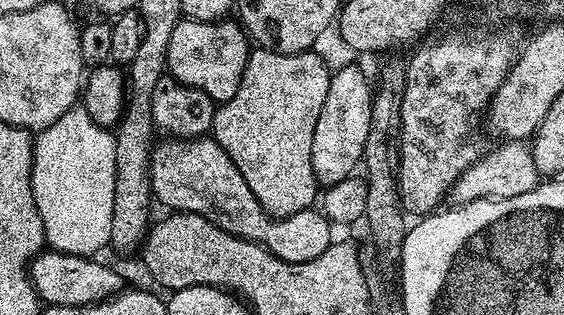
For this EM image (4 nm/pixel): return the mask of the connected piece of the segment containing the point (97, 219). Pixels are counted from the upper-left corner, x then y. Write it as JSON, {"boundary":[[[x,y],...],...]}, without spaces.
{"boundary":[[[82,106],[70,109],[58,122],[35,133],[32,193],[49,249],[91,257],[99,248],[109,247],[115,196],[115,146],[115,135],[96,125]]]}

